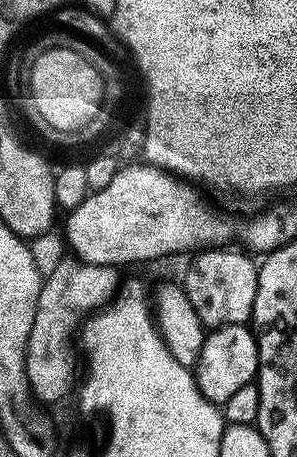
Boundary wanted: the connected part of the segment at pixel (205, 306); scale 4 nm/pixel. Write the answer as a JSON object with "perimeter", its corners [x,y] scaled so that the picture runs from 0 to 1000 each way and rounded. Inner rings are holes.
{"perimeter":[[[731,540],[660,554],[667,560],[626,591],[616,611],[623,641],[630,652],[643,652],[643,670],[657,670],[657,687],[670,687],[694,720],[747,718],[768,709],[835,711],[852,687],[869,580],[811,551],[768,551],[758,543]]]}

